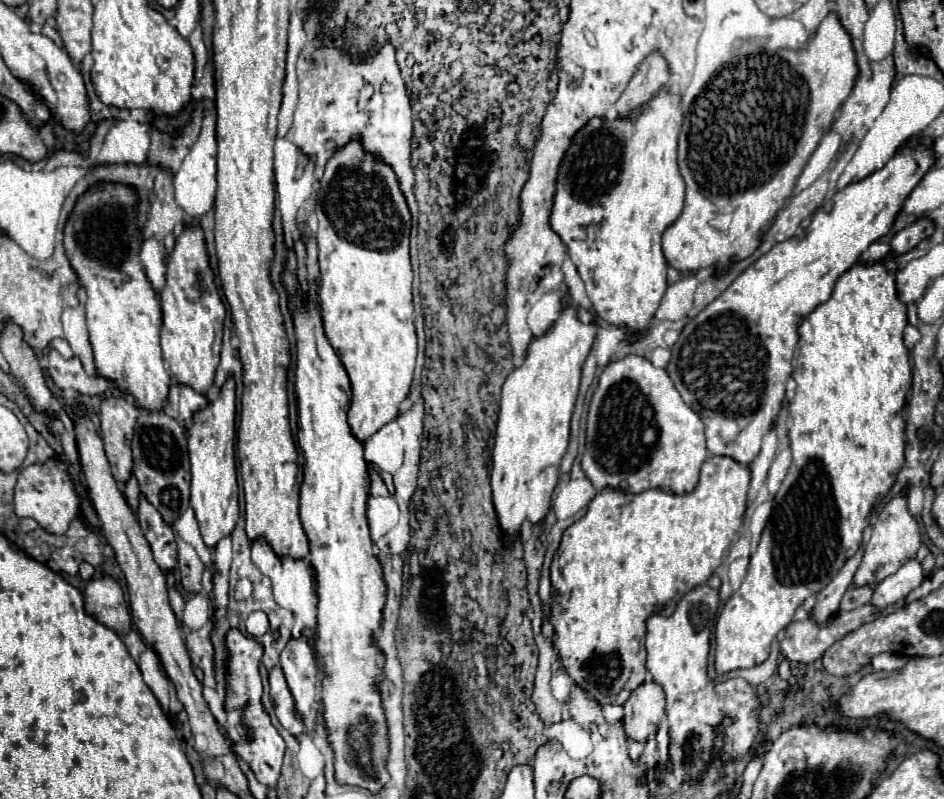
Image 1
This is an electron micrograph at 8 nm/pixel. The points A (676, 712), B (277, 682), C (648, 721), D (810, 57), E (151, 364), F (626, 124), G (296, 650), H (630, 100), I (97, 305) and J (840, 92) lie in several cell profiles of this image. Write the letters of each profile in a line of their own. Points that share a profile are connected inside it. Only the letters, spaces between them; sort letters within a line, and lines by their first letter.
A
B
C
D J
E I
F
G
H

